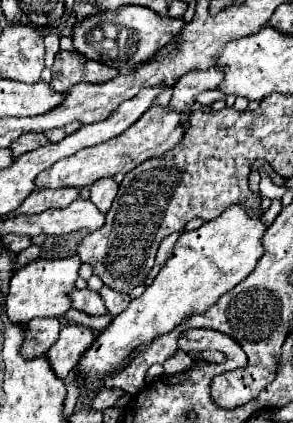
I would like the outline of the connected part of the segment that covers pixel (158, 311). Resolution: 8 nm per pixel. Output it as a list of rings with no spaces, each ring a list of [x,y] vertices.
[[[233,205],[221,217],[203,223],[199,229],[183,231],[153,283],[143,291],[141,297],[133,299],[121,315],[113,317],[111,325],[85,351],[77,365],[83,379],[91,383],[93,379],[103,377],[107,371],[121,369],[133,349],[153,341],[157,335],[173,331],[173,327],[177,327],[177,323],[181,323],[185,317],[205,311],[223,293],[241,283],[265,253],[261,243],[265,229],[267,225],[263,223],[261,215],[253,217],[245,207]]]

